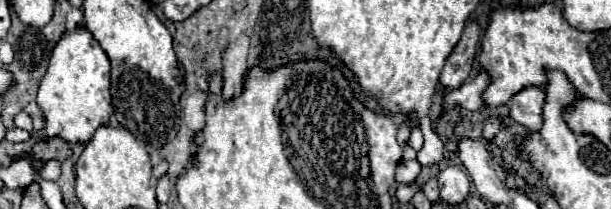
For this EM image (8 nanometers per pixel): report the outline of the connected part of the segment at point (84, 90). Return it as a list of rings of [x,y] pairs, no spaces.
[[[77,27],[75,31],[65,33],[57,43],[39,85],[37,105],[45,117],[45,129],[39,131],[39,135],[61,137],[71,145],[87,145],[95,129],[109,123],[113,111],[109,93],[109,57],[87,29]]]

